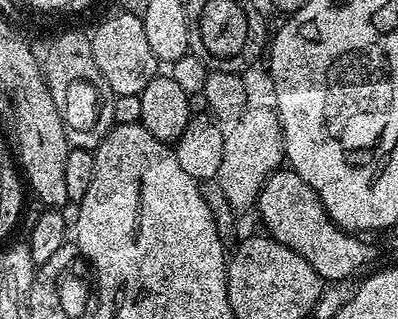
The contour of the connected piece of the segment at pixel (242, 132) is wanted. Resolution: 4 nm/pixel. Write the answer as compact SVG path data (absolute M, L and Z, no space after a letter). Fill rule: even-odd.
M246 108L241 117L224 131L223 157L215 176L219 187L236 212L242 212L256 205L265 180L282 167L284 152L283 126L278 113L261 108Z

